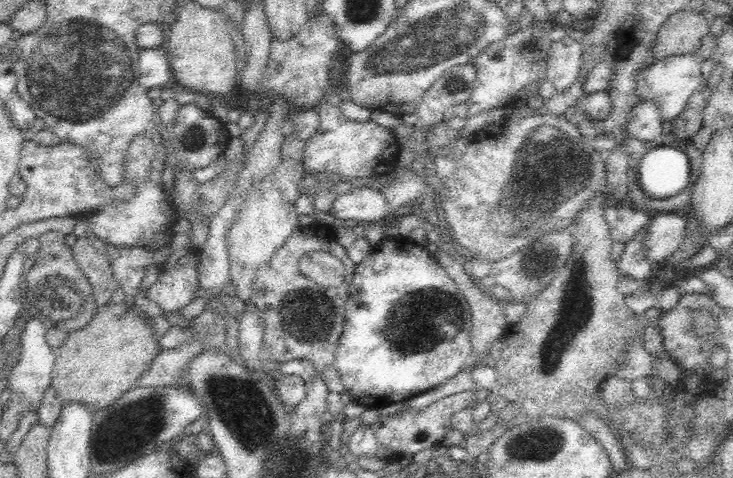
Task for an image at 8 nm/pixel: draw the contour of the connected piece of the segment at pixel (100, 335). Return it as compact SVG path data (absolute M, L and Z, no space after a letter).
M109 303L92 316L86 326L70 330L66 342L55 349L55 363L52 373L52 388L63 406L77 402L87 406L93 413L114 404L126 390L135 387L152 360L160 352L157 333L150 325L149 318L139 304Z

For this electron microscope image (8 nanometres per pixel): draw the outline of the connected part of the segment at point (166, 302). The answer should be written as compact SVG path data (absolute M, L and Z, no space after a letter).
M190 250L177 264L160 270L155 283L145 291L146 298L155 303L161 312L180 313L179 310L196 299L196 291L200 289L198 256L197 250Z

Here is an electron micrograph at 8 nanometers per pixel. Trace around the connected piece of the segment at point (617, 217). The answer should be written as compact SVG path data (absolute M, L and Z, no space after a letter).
M610 202L605 208L604 219L608 221L612 240L626 244L641 229L649 226L652 218L642 210L632 210L617 202Z

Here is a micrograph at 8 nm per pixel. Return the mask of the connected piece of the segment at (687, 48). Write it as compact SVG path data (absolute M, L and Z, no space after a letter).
M679 10L671 14L660 27L652 45L655 60L668 56L694 54L702 38L709 34L710 22L702 12Z

